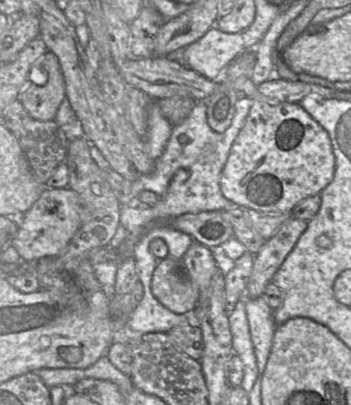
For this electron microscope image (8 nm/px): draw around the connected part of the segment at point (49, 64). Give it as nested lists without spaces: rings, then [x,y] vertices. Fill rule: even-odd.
[[[46,52],[33,63],[18,101],[33,119],[52,121],[64,99],[65,83],[58,58]]]

